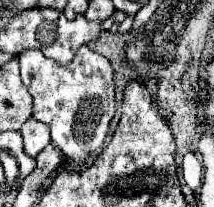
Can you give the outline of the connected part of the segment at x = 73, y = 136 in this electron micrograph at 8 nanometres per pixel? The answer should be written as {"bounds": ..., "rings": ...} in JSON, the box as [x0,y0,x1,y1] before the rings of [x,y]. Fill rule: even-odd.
{"bounds":[17,45,117,165],"rings":[[[81,45],[75,53],[75,59],[67,65],[59,65],[53,63],[53,59],[47,59],[41,51],[37,49],[25,49],[17,55],[19,65],[21,65],[21,79],[27,87],[27,91],[33,97],[33,113],[31,117],[49,125],[51,129],[51,143],[63,153],[65,161],[83,165],[89,163],[93,157],[97,157],[103,147],[105,147],[105,139],[109,133],[109,123],[117,111],[115,105],[115,83],[113,83],[113,67],[111,63],[97,55],[95,51],[91,51],[87,45]]]}

